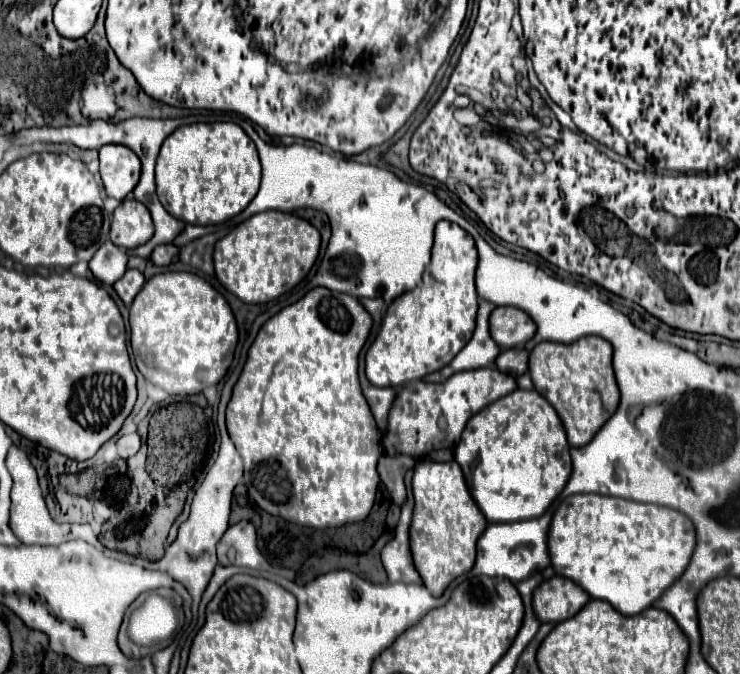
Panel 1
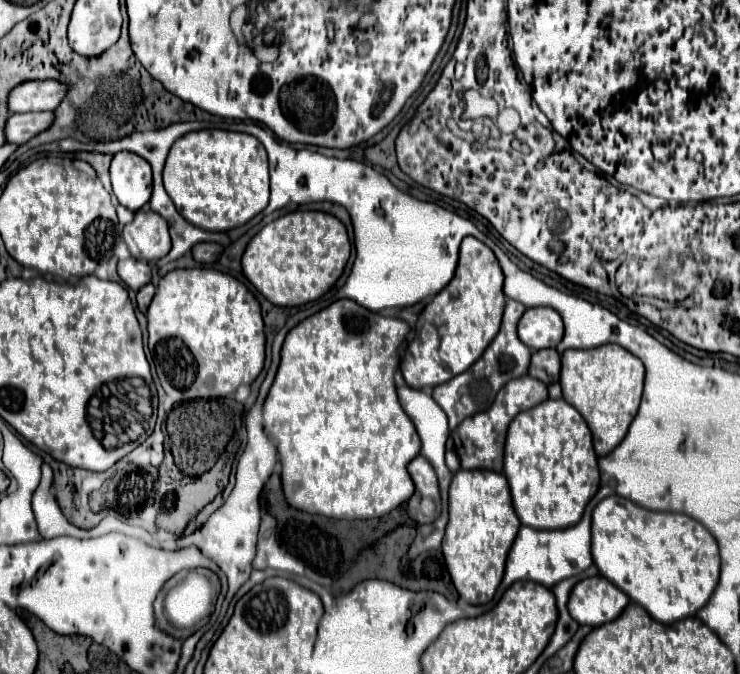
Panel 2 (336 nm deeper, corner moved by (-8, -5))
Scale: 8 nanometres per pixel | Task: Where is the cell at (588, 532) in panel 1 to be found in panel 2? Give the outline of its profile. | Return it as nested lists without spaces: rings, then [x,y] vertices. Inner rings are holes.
[[[608,496],[594,508],[592,556],[604,578],[662,624],[696,616],[720,578],[718,544],[700,522],[686,514],[644,510],[622,496]]]

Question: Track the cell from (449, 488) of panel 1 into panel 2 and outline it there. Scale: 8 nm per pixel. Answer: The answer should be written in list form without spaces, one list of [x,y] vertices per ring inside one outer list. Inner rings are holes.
[[[458,470],[454,474],[450,484],[450,520],[448,520],[446,536],[442,542],[442,552],[444,552],[448,572],[452,576],[452,582],[460,598],[464,598],[468,604],[480,606],[480,604],[488,604],[494,598],[496,588],[502,582],[506,556],[518,534],[518,528],[520,528],[520,520],[514,514],[510,486],[504,474],[490,472],[490,470]]]

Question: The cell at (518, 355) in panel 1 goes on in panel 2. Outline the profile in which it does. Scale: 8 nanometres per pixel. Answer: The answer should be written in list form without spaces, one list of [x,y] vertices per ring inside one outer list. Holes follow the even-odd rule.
[[[552,348],[534,352],[528,374],[532,378],[542,380],[544,384],[558,382],[558,378],[560,378],[560,354],[556,350],[552,350]]]

